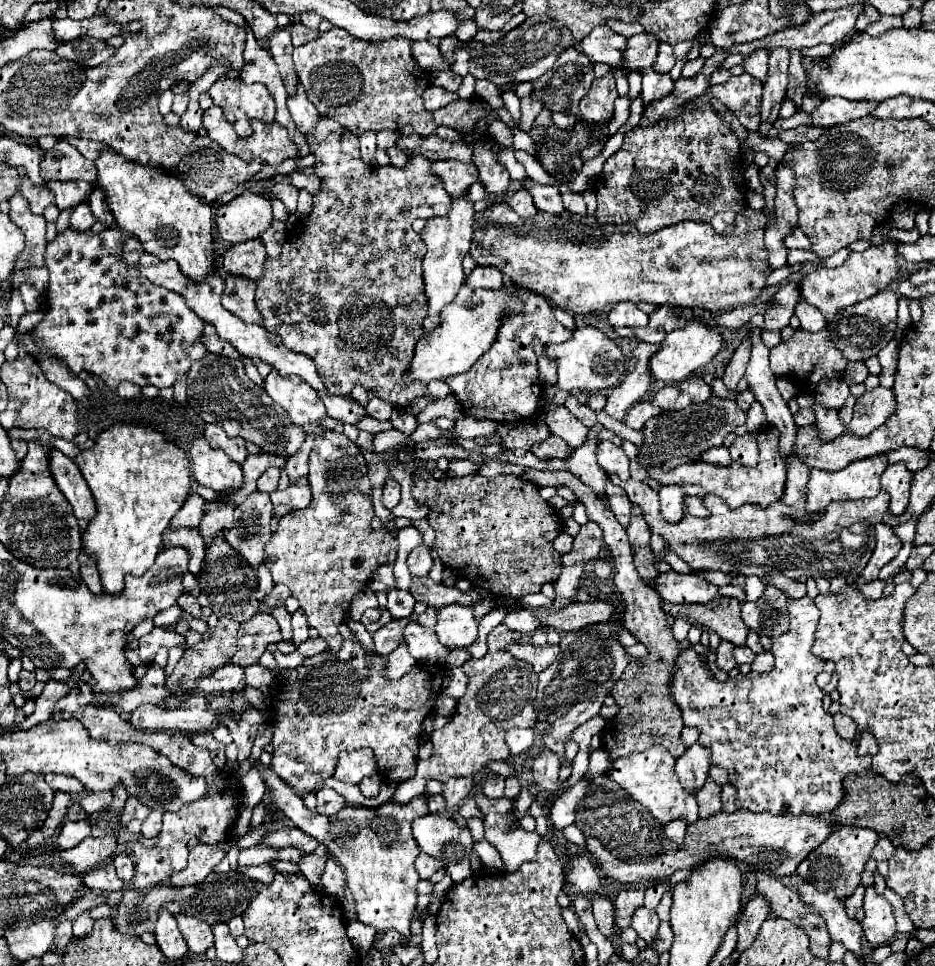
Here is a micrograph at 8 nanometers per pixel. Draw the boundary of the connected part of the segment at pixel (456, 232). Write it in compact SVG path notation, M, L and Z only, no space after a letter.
M463 195L463 199L453 199L451 211L443 217L431 217L427 219L425 229L419 233L421 239L427 245L427 255L423 259L423 279L425 279L425 293L429 297L427 305L429 305L429 315L425 319L425 333L431 333L437 325L439 325L439 311L451 303L455 299L455 295L459 293L459 289L465 283L465 275L463 275L463 267L461 261L463 257L469 253L469 245L471 245L471 225L473 225L473 203L467 199L467 195Z

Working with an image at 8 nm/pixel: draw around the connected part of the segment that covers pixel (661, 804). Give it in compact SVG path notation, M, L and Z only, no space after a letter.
M655 745L655 747L649 747L647 751L631 753L617 759L613 765L613 771L609 773L609 779L619 783L635 801L643 803L659 823L669 823L677 817L687 819L687 823L697 821L697 799L695 795L687 793L681 787L675 775L675 759L665 747Z

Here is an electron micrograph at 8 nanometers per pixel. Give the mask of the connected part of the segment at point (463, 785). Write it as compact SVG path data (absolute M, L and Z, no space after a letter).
M455 777L455 779L449 779L443 787L443 797L447 801L447 807L459 807L469 795L471 795L471 789L475 787L475 779L473 777Z

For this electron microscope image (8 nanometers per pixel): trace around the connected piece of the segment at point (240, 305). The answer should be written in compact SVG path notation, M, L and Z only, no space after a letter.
M235 275L225 277L223 307L247 323L263 323L255 305L255 283L247 283L247 279L235 279Z

